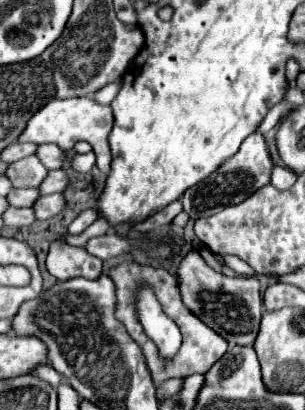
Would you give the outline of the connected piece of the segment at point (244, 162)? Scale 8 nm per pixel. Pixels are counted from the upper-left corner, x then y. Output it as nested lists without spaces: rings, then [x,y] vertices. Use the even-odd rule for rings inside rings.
[[[252,133],[252,135],[248,135],[248,139],[244,139],[244,143],[240,145],[240,149],[234,157],[224,161],[212,175],[208,175],[208,179],[204,179],[204,181],[196,183],[196,187],[190,187],[184,191],[184,195],[182,195],[184,211],[192,219],[198,219],[198,217],[210,217],[228,205],[236,205],[236,203],[244,201],[248,195],[252,195],[252,191],[270,183],[272,167],[274,165],[266,151],[264,137],[258,133]]]

